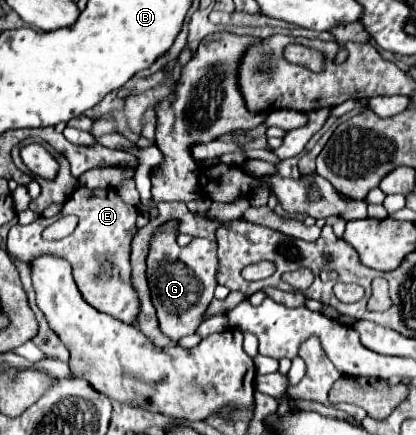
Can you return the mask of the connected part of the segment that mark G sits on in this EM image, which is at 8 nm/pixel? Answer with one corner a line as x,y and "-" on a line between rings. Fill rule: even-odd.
169,220
151,238
151,248
147,254
147,284
151,290
151,302
157,310
157,320
161,332
179,340
187,334
193,334
197,326
203,322
203,314
213,300
213,292
217,286
217,244
205,238
195,238
187,248
177,244
177,220

